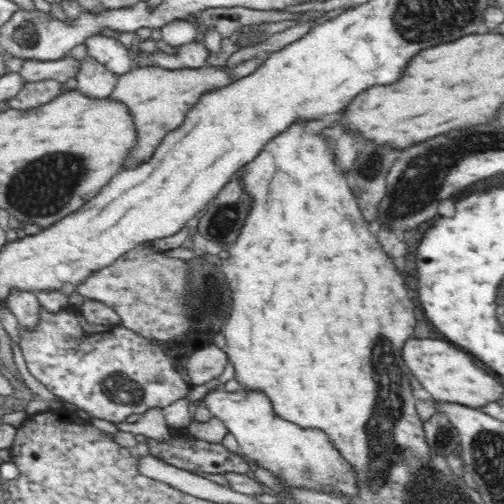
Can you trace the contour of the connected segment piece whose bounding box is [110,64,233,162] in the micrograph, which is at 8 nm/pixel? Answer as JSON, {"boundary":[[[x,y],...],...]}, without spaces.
{"boundary":[[[228,65],[202,68],[166,70],[158,67],[136,67],[118,76],[116,88],[110,98],[124,103],[133,118],[135,132],[134,162],[151,158],[160,141],[175,128],[183,124],[188,111],[202,98],[202,95],[232,84],[232,69]]]}

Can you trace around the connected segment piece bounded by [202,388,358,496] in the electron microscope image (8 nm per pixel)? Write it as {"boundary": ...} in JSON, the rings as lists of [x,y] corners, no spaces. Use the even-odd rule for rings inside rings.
{"boundary":[[[220,388],[211,391],[203,398],[210,414],[221,420],[234,434],[242,448],[246,460],[264,467],[272,474],[284,477],[288,483],[298,487],[329,492],[330,494],[343,494],[343,496],[356,496],[358,486],[350,466],[342,460],[342,456],[334,450],[328,442],[328,436],[320,430],[304,430],[293,422],[282,420],[276,416],[271,400],[260,392],[227,392]]]}

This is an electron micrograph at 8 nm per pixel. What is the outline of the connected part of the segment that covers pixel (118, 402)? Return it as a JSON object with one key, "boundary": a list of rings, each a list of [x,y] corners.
{"boundary":[[[42,308],[40,322],[34,329],[22,328],[23,339],[19,344],[28,370],[56,396],[77,404],[89,416],[104,418],[110,422],[126,422],[132,414],[144,414],[152,408],[164,409],[173,402],[184,398],[190,391],[178,370],[170,364],[168,356],[160,352],[158,346],[138,333],[124,326],[92,325],[84,316],[72,312],[58,315]]]}

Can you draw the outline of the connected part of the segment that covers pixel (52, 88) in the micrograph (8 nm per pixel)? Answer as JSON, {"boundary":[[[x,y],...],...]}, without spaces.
{"boundary":[[[44,78],[28,82],[16,98],[8,100],[11,109],[27,110],[48,103],[56,96],[56,84],[62,84],[53,78]]]}

